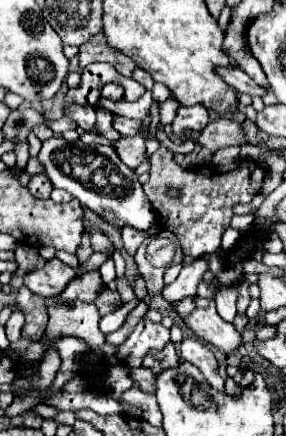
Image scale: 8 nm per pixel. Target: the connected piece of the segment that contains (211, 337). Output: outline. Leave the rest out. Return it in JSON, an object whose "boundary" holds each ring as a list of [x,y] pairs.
{"boundary":[[[192,296],[196,308],[190,312],[190,316],[182,318],[184,324],[204,342],[216,346],[224,354],[230,354],[240,344],[240,332],[230,324],[224,322],[214,306],[214,300]]]}

